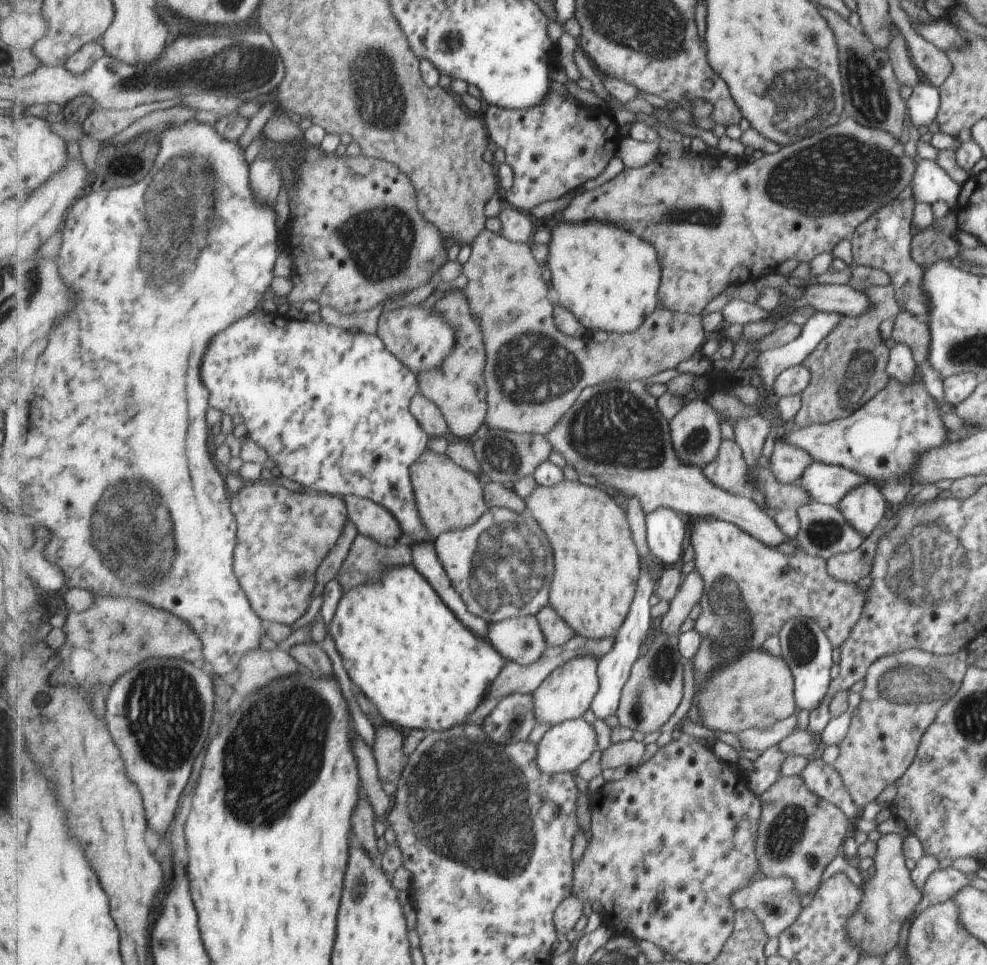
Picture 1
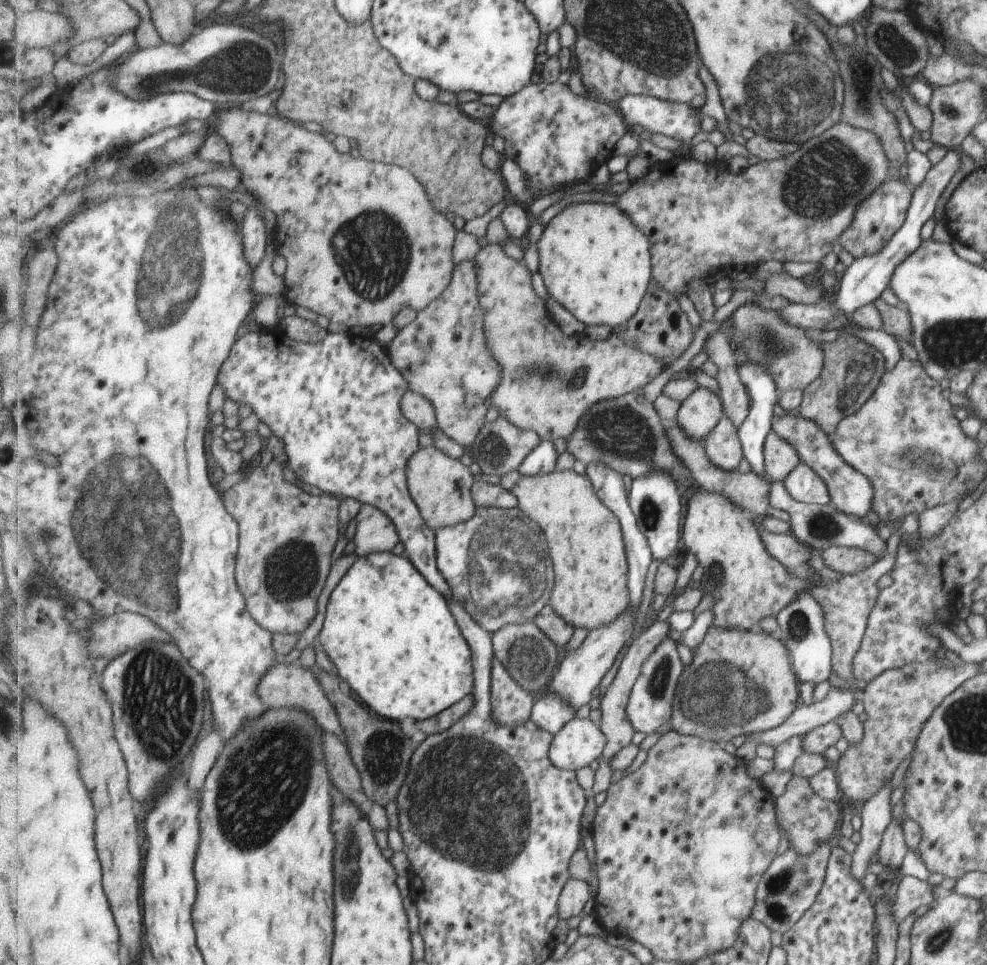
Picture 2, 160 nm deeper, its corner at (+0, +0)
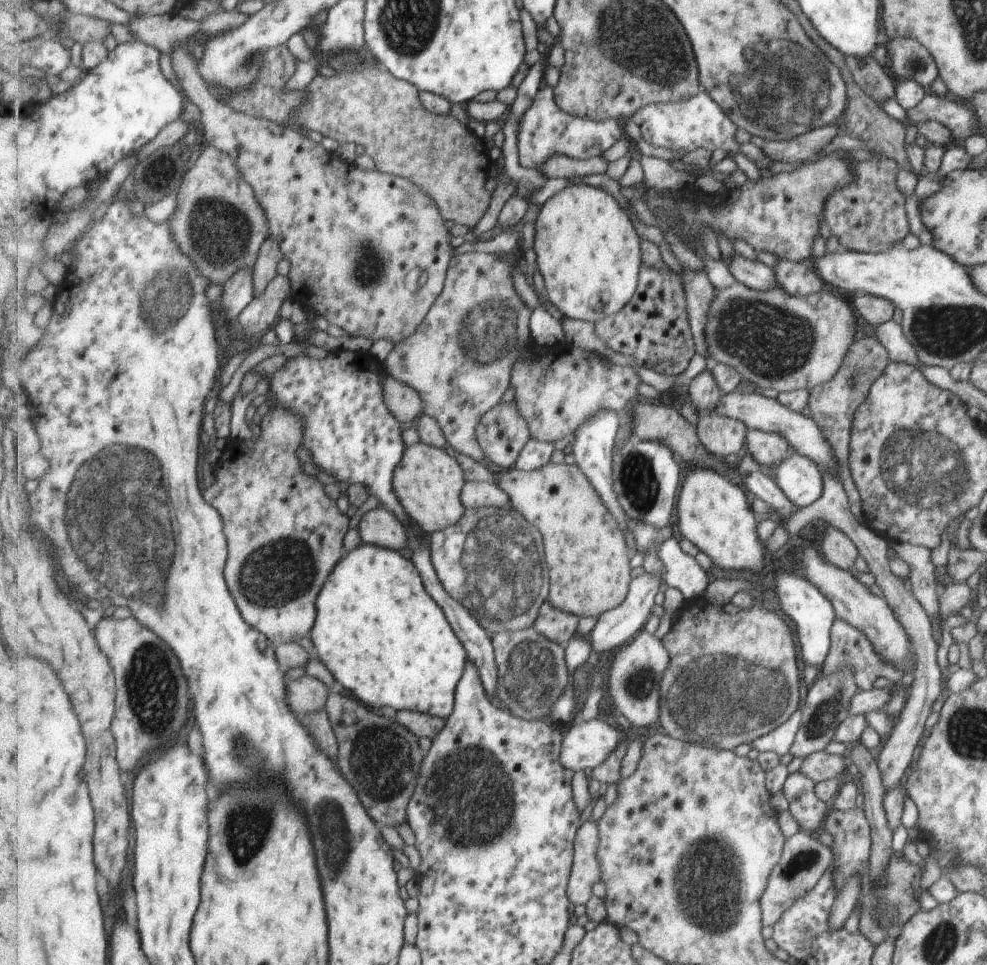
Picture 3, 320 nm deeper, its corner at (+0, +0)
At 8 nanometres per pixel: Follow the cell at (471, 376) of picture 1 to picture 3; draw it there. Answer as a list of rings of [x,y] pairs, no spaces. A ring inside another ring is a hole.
[[[485,252],[458,254],[452,258],[451,265],[449,265],[445,290],[440,294],[435,304],[431,306],[428,316],[425,317],[425,320],[419,325],[419,328],[417,328],[412,337],[409,337],[400,345],[395,345],[383,363],[385,370],[387,370],[389,374],[393,375],[398,381],[404,382],[417,390],[424,400],[424,412],[440,422],[450,446],[459,453],[470,456],[477,462],[486,462],[486,454],[480,445],[476,430],[479,428],[479,424],[481,419],[485,416],[485,413],[500,404],[501,396],[503,396],[511,386],[514,366],[517,364],[517,361],[520,360],[522,356],[521,352],[524,350],[524,347],[533,343],[529,324],[532,314],[533,310],[523,302],[523,298],[521,298],[519,294],[515,293],[513,265],[511,265],[509,261],[503,260],[502,255]]]

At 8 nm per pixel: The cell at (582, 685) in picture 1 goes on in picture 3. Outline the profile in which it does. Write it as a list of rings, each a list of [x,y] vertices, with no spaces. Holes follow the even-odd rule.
[[[645,572],[635,578],[632,578],[628,597],[621,605],[608,610],[600,616],[597,626],[589,638],[593,651],[597,654],[607,652],[607,650],[615,650],[621,648],[635,638],[636,634],[643,630],[645,622],[651,616],[651,610],[655,606],[655,598],[659,594],[659,586],[661,586],[661,579],[655,573]]]

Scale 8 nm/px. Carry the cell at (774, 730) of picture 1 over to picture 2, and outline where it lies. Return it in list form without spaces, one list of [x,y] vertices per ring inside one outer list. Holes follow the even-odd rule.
[[[830,687],[827,694],[821,701],[810,703],[809,705],[802,704],[801,706],[798,706],[795,710],[793,710],[791,716],[789,716],[785,722],[782,722],[779,726],[773,728],[773,730],[766,730],[760,732],[759,734],[749,735],[749,740],[741,745],[737,749],[736,753],[738,756],[743,757],[746,761],[749,761],[755,757],[755,747],[759,746],[759,744],[776,746],[785,742],[788,738],[797,735],[804,735],[819,725],[827,724],[829,721],[835,721],[836,718],[839,718],[846,712],[852,710],[856,698],[861,701],[861,692],[856,693],[847,688]]]

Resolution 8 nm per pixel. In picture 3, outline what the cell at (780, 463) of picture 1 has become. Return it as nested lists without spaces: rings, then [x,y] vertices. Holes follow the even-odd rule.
[[[746,429],[744,436],[744,451],[761,466],[771,466],[780,463],[789,454],[788,442],[783,435],[773,431]]]

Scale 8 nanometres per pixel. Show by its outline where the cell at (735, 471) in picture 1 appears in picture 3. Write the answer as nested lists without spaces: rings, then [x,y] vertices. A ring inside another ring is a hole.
[[[703,413],[695,425],[697,438],[713,458],[723,460],[727,454],[740,455],[744,451],[747,428],[742,422],[715,413]]]

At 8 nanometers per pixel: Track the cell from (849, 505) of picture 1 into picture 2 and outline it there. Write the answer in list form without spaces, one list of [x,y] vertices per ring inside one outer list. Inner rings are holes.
[[[784,413],[782,416],[773,417],[770,422],[770,430],[781,437],[797,453],[799,463],[811,467],[827,484],[831,495],[831,505],[839,512],[858,518],[863,514],[873,514],[873,500],[875,490],[868,478],[856,471],[844,461],[833,448],[832,440],[824,430],[812,420],[801,415],[792,416]]]

